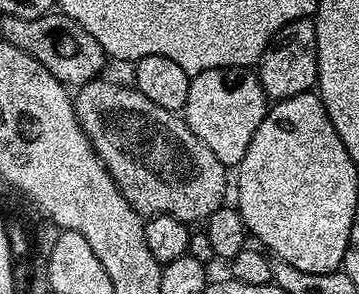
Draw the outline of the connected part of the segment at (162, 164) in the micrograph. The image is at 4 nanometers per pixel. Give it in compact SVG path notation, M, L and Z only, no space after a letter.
M105 77L92 79L89 83L85 83L81 87L76 88L75 94L73 95L73 108L77 114L79 125L83 129L83 133L91 141L91 145L95 149L97 156L103 161L107 173L111 173L111 177L115 181L117 188L123 193L123 197L127 197L131 209L138 211L142 217L174 215L179 221L190 225L197 225L209 219L211 213L215 213L215 209L219 209L226 202L225 186L228 183L230 186L231 183L230 176L229 179L225 176L228 175L226 167L221 164L219 157L215 157L215 153L211 153L211 149L207 149L207 145L203 145L203 141L199 141L199 137L195 137L195 133L191 133L191 129L178 112L162 109L160 105L155 105L155 101L147 101L147 97L143 97L143 93L139 93L136 87L132 85L120 87L117 83L108 83Z

